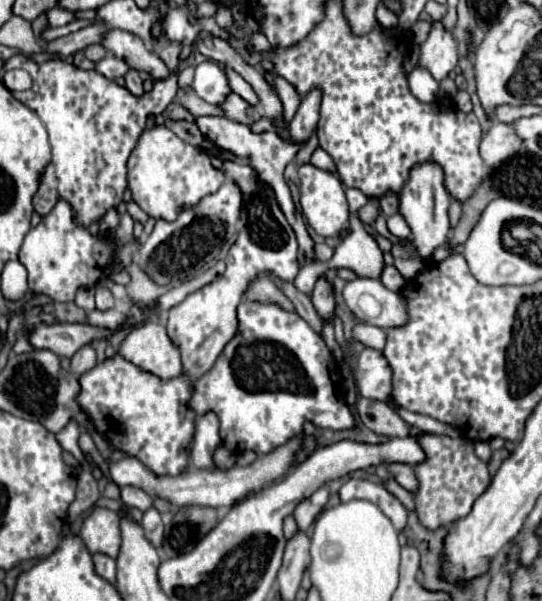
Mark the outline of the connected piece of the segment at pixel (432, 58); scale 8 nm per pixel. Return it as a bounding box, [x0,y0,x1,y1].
[419,22,459,80]

